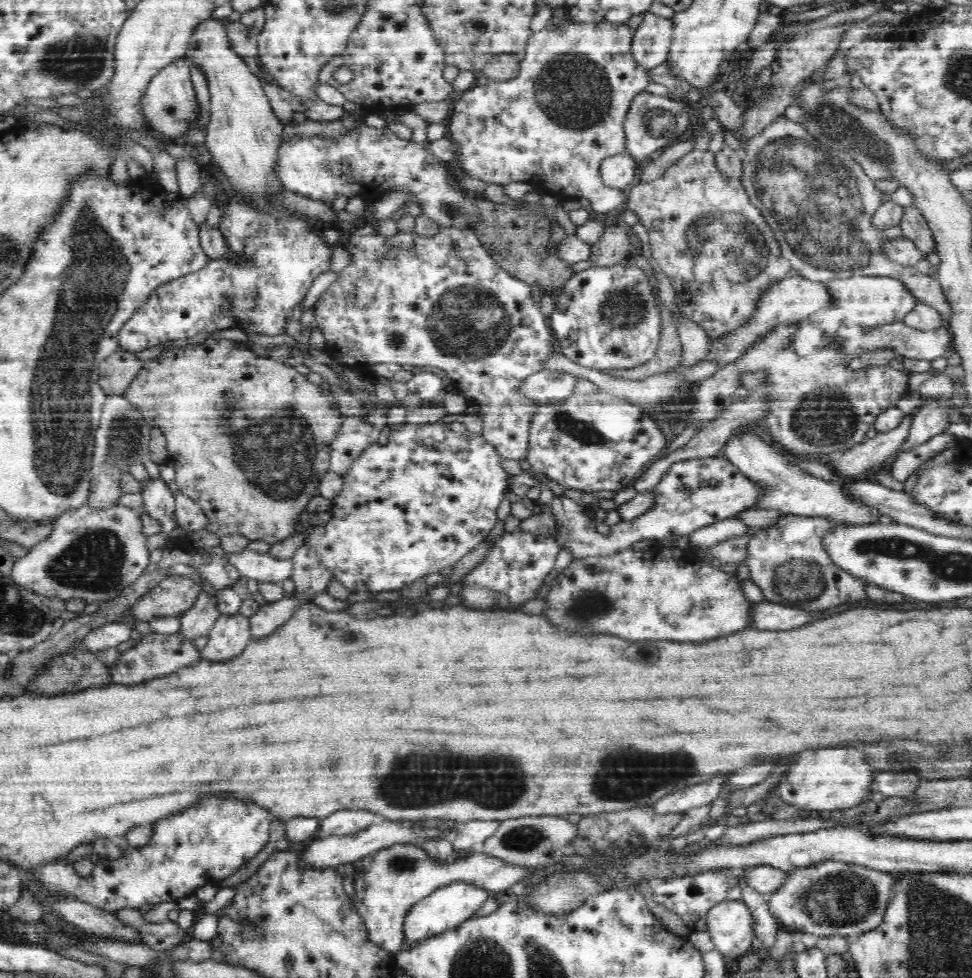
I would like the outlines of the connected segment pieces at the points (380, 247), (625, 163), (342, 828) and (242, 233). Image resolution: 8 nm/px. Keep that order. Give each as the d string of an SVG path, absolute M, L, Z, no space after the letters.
M376 221L366 222L362 227L356 229L349 242L344 246L353 256L353 261L338 272L338 278L320 296L314 304L315 323L318 330L326 339L324 350L328 356L336 359L344 366L353 367L356 364L388 364L394 363L402 366L434 366L444 370L454 384L454 390L462 394L467 400L472 400L473 404L480 404L482 414L482 435L488 444L500 454L500 457L507 460L526 459L527 432L530 428L530 419L540 404L535 404L533 400L523 398L519 392L521 382L531 374L542 370L543 362L556 351L553 333L547 324L547 317L540 311L540 304L532 299L531 286L523 280L514 278L509 272L500 268L500 265L487 253L480 245L480 239L474 231L463 230L462 228L448 227L441 230L436 236L420 236L415 231L400 231L390 237L382 236L374 230Z
M626 152L605 158L599 171L606 186L620 190L624 190L628 184L633 184L636 176L634 159Z
M344 809L320 820L318 832L325 836L350 836L368 828L375 819L375 813L360 809Z
M232 197L226 204L226 212L222 212L218 229L227 240L229 250L234 253L234 262L225 258L210 258L204 270L161 284L122 326L117 336L119 348L136 353L167 340L190 338L196 334L231 328L238 328L246 334L282 334L288 326L288 314L292 313L292 308L300 300L304 300L314 278L330 270L332 245L320 233L307 230L306 220L294 218L292 222L279 222L274 214L264 215Z

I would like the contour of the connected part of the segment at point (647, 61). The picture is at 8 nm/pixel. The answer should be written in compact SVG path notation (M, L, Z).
M650 12L644 13L643 21L638 25L633 36L629 59L634 60L636 64L639 64L646 71L660 66L664 60L667 60L667 55L670 52L672 30L672 20L660 18Z

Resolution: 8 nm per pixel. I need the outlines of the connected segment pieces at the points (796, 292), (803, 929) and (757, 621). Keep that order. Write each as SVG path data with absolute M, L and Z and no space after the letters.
M788 275L772 283L762 292L752 316L744 324L740 324L732 334L725 335L724 338L720 339L711 337L712 346L710 346L710 352L706 354L706 358L702 361L714 359L718 366L722 367L734 363L746 349L749 349L758 339L768 334L774 327L808 318L808 316L828 308L830 304L832 304L832 297L830 297L830 291L828 291L828 287L823 282L808 280L802 276Z
M826 862L786 873L786 882L772 892L770 900L766 902L768 908L784 930L812 934L814 938L839 935L852 939L881 927L889 903L896 898L896 886L900 883L900 876L896 874L875 871L856 863Z
M761 601L752 611L752 628L758 630L792 630L812 624L816 618L806 609L792 608L790 605Z

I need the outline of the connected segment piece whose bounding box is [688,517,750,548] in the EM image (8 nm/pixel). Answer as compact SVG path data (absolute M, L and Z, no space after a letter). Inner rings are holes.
M729 517L718 523L692 532L688 538L688 546L692 548L714 546L749 531L749 528L743 522Z

